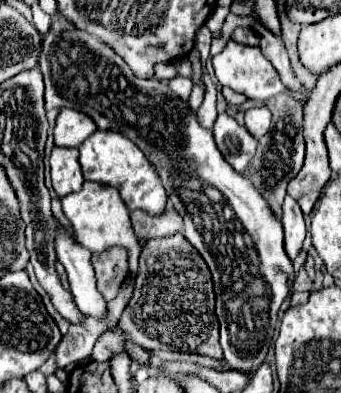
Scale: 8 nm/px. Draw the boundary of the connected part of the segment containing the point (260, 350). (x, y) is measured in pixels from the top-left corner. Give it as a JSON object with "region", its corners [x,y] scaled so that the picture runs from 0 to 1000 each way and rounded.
{"region":[[[173,43],[155,53],[144,84],[126,99],[114,176],[132,206],[138,282],[155,272],[202,272],[255,288],[290,328],[361,338],[425,389],[472,450],[501,522],[543,562],[543,603],[589,644],[619,684],[636,751],[636,807],[648,827],[648,883],[666,929],[683,929],[683,939],[718,939],[730,949],[754,944],[789,893],[812,822],[812,791],[842,761],[865,705],[853,659],[830,634],[830,578],[789,542],[765,491],[754,491],[754,481],[713,445],[695,445],[683,430],[672,430],[630,374],[619,328],[584,318],[578,293],[537,252],[507,242],[507,232],[496,232],[496,221],[472,206],[396,196],[372,176],[367,155],[355,155],[355,145],[343,145],[314,115],[296,115],[279,94],[214,74],[202,53],[179,53]]]}

